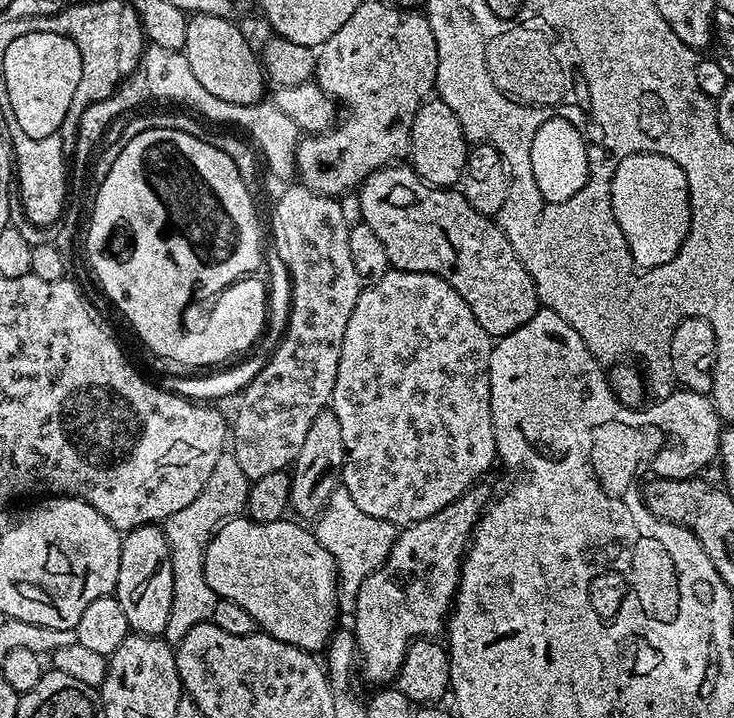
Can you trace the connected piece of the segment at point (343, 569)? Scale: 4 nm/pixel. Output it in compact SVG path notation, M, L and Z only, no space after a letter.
M338 486L327 500L326 506L320 512L314 524L316 537L336 562L337 577L337 607L341 613L356 611L356 596L362 582L369 574L382 564L389 556L396 538L397 529L384 519L373 518L363 513L350 494L342 486Z

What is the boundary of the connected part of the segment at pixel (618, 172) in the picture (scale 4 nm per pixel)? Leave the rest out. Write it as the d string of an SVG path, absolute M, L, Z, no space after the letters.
M635 152L615 163L613 176L609 181L609 208L618 222L620 235L626 238L627 248L631 252L634 262L640 268L653 268L665 265L677 256L678 250L685 241L692 221L692 207L689 204L689 183L682 168L672 159L664 155L649 152Z

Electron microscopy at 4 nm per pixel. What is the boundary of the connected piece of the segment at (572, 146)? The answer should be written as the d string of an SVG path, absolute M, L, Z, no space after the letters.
M553 115L536 128L530 148L530 168L544 201L557 204L572 198L592 174L586 142L575 124L566 118Z

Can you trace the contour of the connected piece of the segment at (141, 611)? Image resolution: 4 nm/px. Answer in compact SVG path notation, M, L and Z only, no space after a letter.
M143 524L131 529L121 539L114 595L133 633L160 636L166 630L166 622L170 619L170 602L174 602L174 574L166 534L160 524Z

